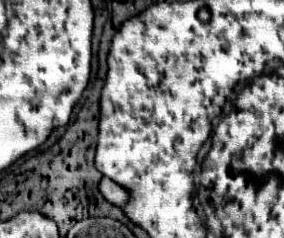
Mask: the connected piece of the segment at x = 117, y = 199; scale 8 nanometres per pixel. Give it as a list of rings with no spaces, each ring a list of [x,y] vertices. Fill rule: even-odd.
[[[103,178],[101,184],[99,184],[99,190],[105,196],[105,200],[109,200],[111,204],[117,204],[117,206],[123,206],[127,202],[127,198],[129,198],[127,190],[123,190],[123,186],[113,182],[111,178]]]

